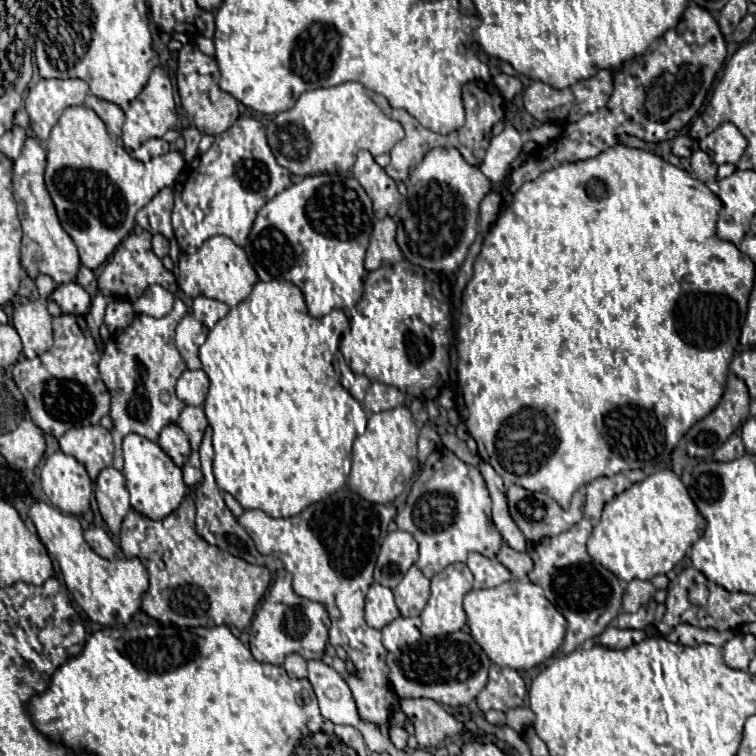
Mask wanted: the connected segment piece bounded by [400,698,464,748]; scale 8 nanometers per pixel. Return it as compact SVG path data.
M428 698L400 700L402 712L416 724L416 740L422 748L436 748L444 738L464 732L464 724L448 714L438 702Z

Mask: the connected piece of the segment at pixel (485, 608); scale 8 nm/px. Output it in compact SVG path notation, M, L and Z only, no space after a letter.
M508 580L496 588L470 590L464 598L470 634L488 658L512 670L530 670L560 648L566 634L566 618L530 580Z

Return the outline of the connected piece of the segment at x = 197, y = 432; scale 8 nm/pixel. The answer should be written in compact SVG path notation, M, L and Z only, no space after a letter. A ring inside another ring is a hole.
M186 406L184 410L182 410L182 414L180 414L180 418L178 418L178 422L176 422L182 430L184 430L184 434L188 436L188 440L190 440L190 446L192 446L192 450L198 450L198 446L200 446L200 442L202 442L202 436L204 436L204 430L206 430L206 426L208 426L208 420L206 420L206 416L204 416L204 410L198 406Z

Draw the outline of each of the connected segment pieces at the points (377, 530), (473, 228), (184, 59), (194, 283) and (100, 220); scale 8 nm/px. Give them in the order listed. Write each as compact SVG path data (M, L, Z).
M340 488L330 498L310 504L292 518L272 518L262 510L244 510L244 514L236 518L262 556L274 556L286 566L298 596L318 600L326 606L332 620L330 644L342 646L356 668L356 672L346 672L344 680L352 690L358 716L378 728L388 724L396 710L398 696L388 680L390 672L384 660L386 648L382 646L382 634L364 620L364 596L372 584L374 560L384 532L394 516L394 506L372 504L350 488Z
M434 148L430 150L422 164L416 166L410 172L410 180L408 180L408 194L404 196L402 204L400 204L400 228L398 228L398 246L402 250L402 254L406 256L406 260L410 260L412 264L418 264L422 268L434 270L434 272L444 272L444 274L452 274L456 268L462 266L470 244L474 242L476 234L478 234L478 206L482 202L482 196L486 196L486 192L490 192L494 186L486 180L486 176L482 176L478 166L468 164L462 154L456 148Z
M184 44L178 54L178 68L176 68L176 86L180 94L180 104L186 110L190 126L198 128L202 134L218 136L234 120L238 120L238 102L218 88L218 64L214 58L202 54L194 44Z
M212 236L194 254L182 254L178 262L178 286L190 298L208 296L228 306L236 306L252 292L258 276L246 258L246 252L228 236Z
M86 106L66 108L46 140L46 172L44 172L46 190L54 202L62 228L78 246L80 260L90 270L96 270L106 262L106 258L114 252L114 248L122 242L122 238L128 236L130 230L134 228L136 212L144 204L148 204L164 186L172 186L182 168L184 158L180 152L168 152L164 156L152 158L148 164L138 162L108 136L102 120L96 116L94 110Z

